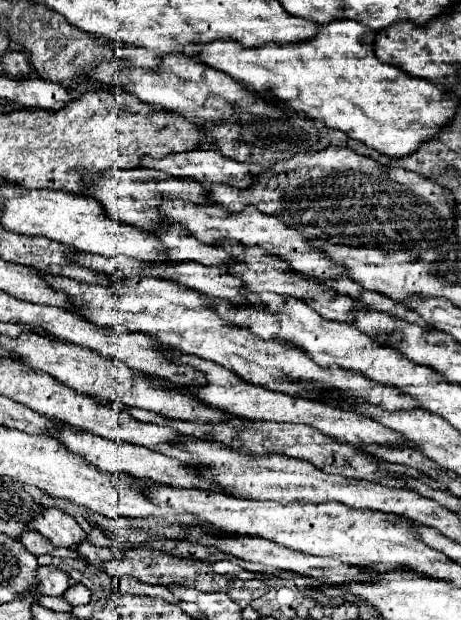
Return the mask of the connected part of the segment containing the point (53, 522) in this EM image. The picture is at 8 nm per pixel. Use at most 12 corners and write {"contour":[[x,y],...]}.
{"contour":[[42,507],[32,529],[56,547],[76,547],[86,533],[56,507]]}

